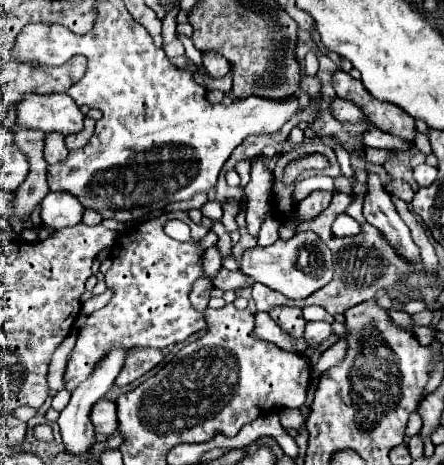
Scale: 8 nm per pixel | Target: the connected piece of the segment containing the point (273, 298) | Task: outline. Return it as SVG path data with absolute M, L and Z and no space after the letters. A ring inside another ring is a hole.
M255 284L253 286L253 300L259 312L269 312L275 306L287 306L285 296L279 296L279 292L273 292L269 288L265 288L263 284Z

